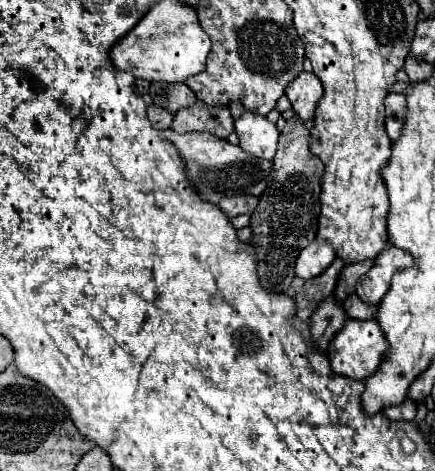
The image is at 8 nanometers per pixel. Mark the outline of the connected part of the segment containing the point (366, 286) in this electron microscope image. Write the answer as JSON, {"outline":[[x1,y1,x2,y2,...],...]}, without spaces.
{"outline":[[389,246,385,248,377,258,375,258,375,264,373,268,359,278,357,282,357,294,359,298,371,302,371,304,379,304,383,294,389,290,389,284,391,284,391,276,401,270,401,268,407,268,411,266,411,254,401,250,401,248,395,248,395,246]]}

